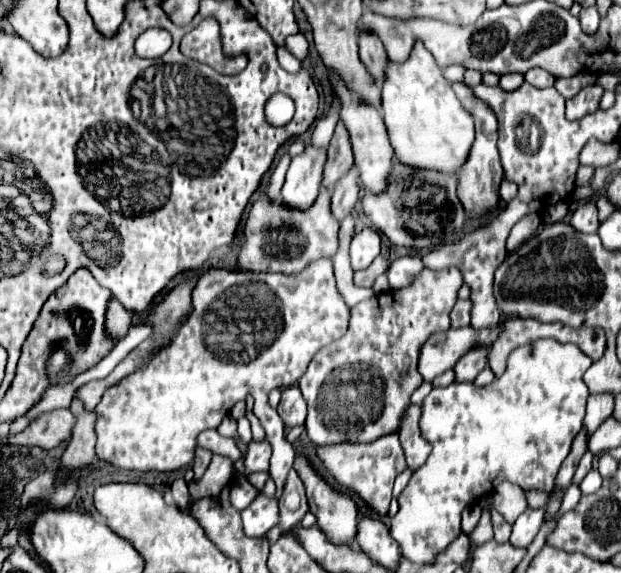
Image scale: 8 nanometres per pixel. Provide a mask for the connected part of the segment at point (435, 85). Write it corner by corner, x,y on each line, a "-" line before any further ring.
415,46
407,62
387,66
387,78
381,92
385,126
403,166
455,174
465,164
475,140
473,116
461,106
451,84
443,78
441,68
425,46

